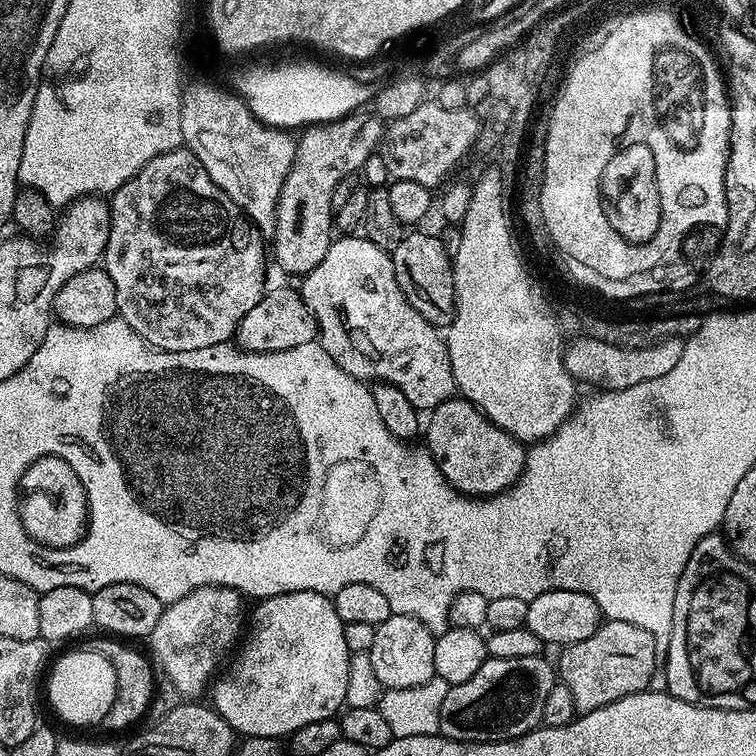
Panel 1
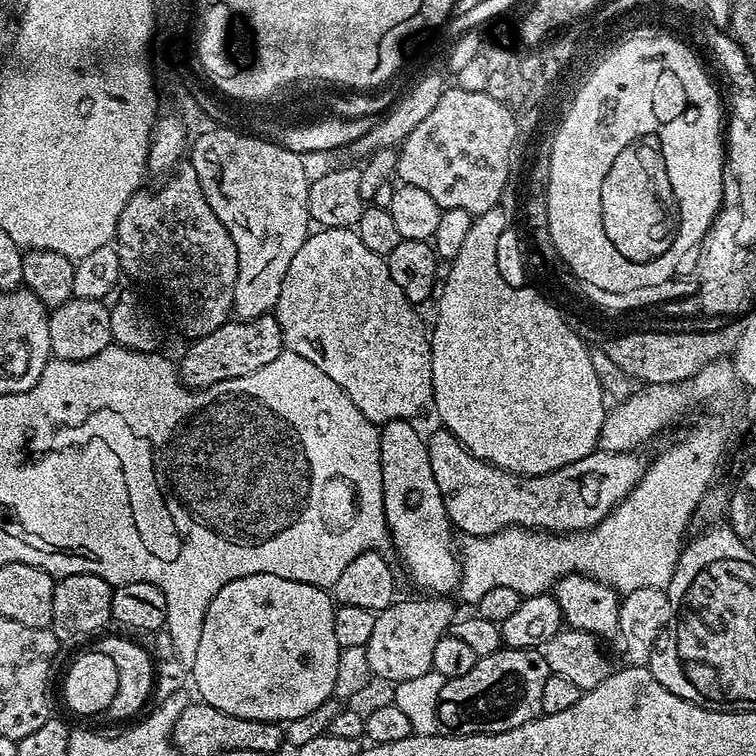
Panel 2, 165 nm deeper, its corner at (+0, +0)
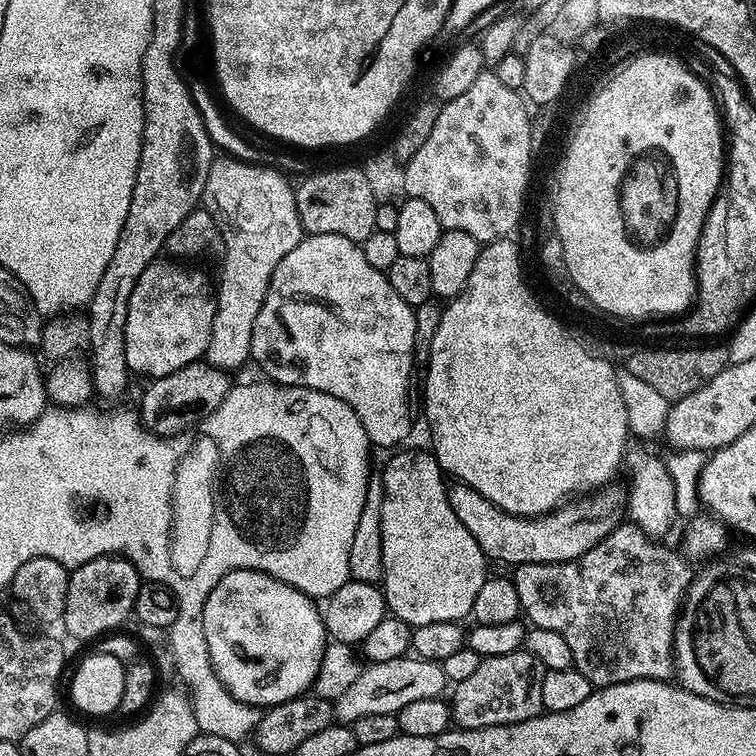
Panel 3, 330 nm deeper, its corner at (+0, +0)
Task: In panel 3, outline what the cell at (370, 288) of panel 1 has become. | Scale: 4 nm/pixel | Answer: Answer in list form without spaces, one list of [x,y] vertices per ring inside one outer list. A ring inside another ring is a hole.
[[[338,234],[305,235],[304,239],[278,262],[274,274],[270,278],[270,286],[266,290],[266,298],[262,310],[258,310],[258,318],[254,318],[254,334],[250,338],[252,347],[251,359],[265,372],[267,379],[273,384],[298,386],[301,390],[313,392],[322,390],[322,394],[330,394],[333,400],[346,402],[350,410],[354,410],[356,417],[362,422],[365,437],[372,440],[380,448],[395,449],[412,432],[412,408],[408,399],[412,396],[412,368],[416,364],[414,354],[414,330],[416,329],[416,313],[413,305],[404,304],[402,298],[394,294],[394,286],[390,286],[387,275],[370,266],[366,262],[366,254],[362,254],[360,244],[350,238],[342,238]]]

